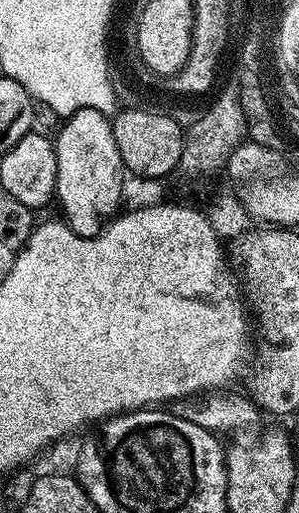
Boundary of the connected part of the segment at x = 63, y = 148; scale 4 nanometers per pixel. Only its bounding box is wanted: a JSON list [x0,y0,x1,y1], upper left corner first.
[54,107,124,237]

